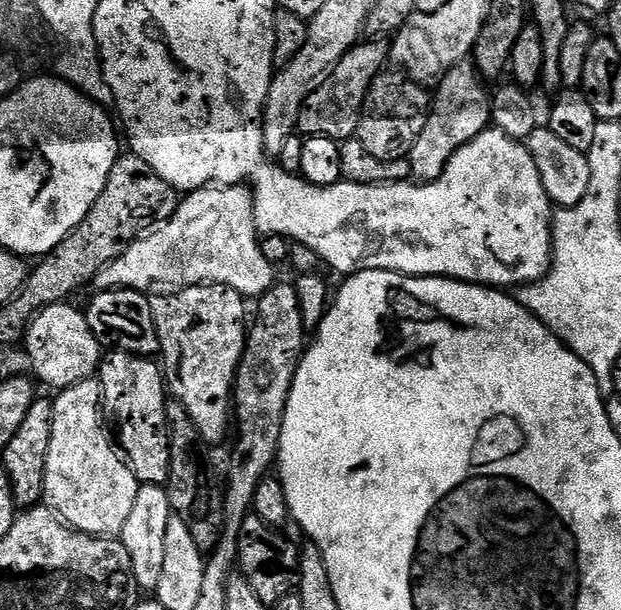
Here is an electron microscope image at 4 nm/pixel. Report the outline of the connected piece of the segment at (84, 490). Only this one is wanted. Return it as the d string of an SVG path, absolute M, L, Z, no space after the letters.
M92 379L70 385L56 397L59 398L54 398L53 401L53 431L45 459L43 501L71 528L81 533L94 533L96 537L114 538L122 534L125 519L129 519L133 512L133 502L137 499L140 484L126 460L117 452L109 433L107 438L107 433L103 430L104 414L101 412L103 391L99 388L98 380Z

